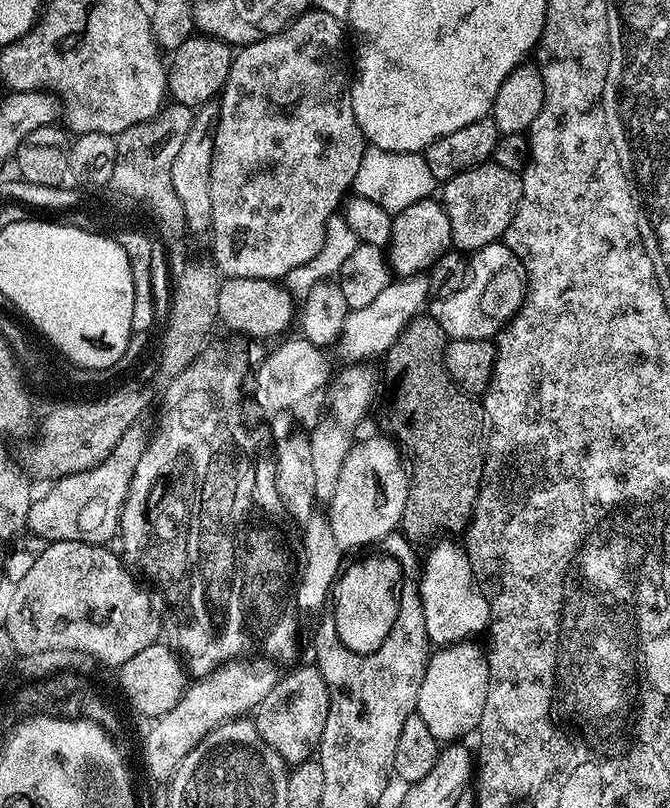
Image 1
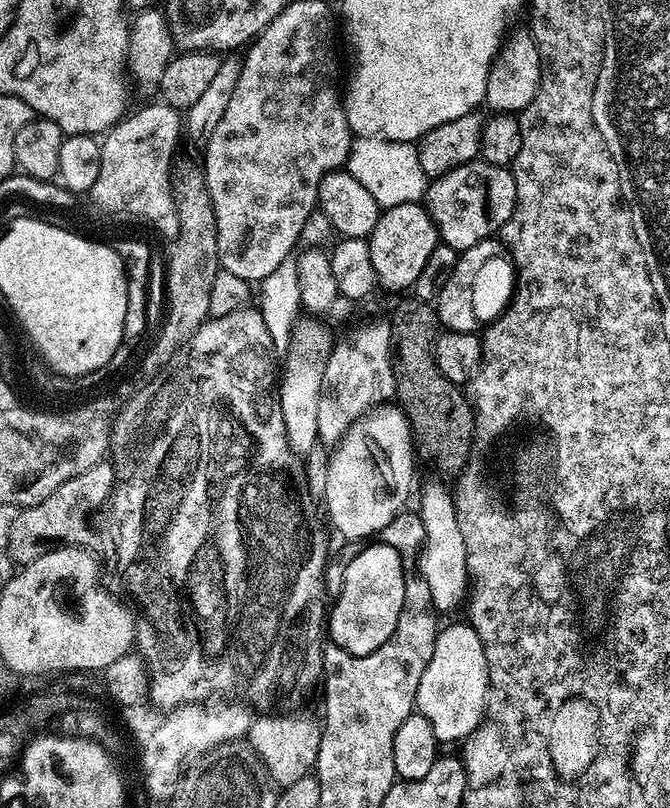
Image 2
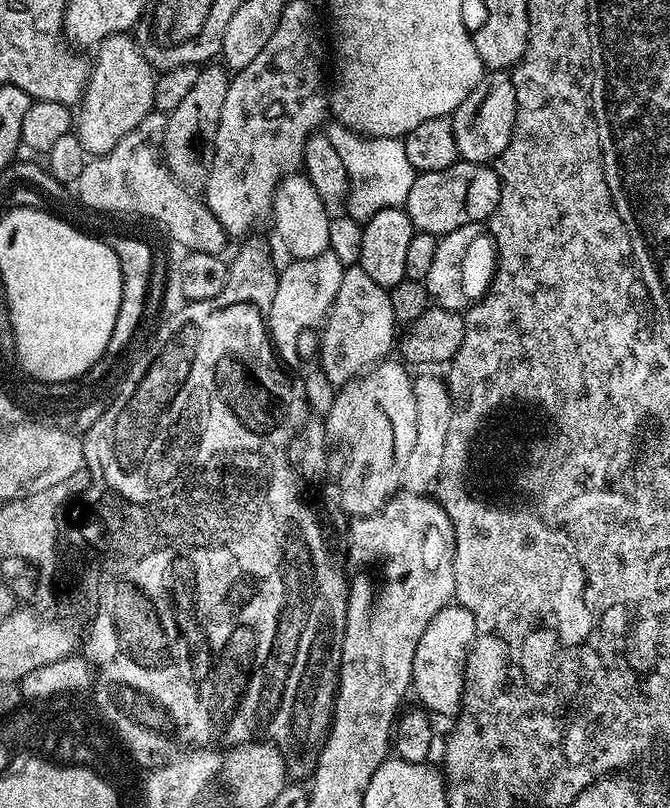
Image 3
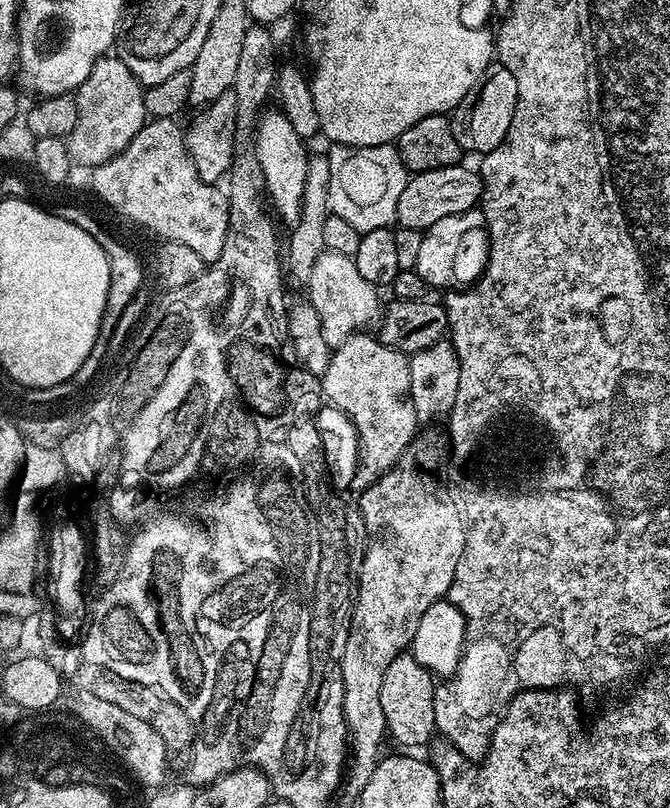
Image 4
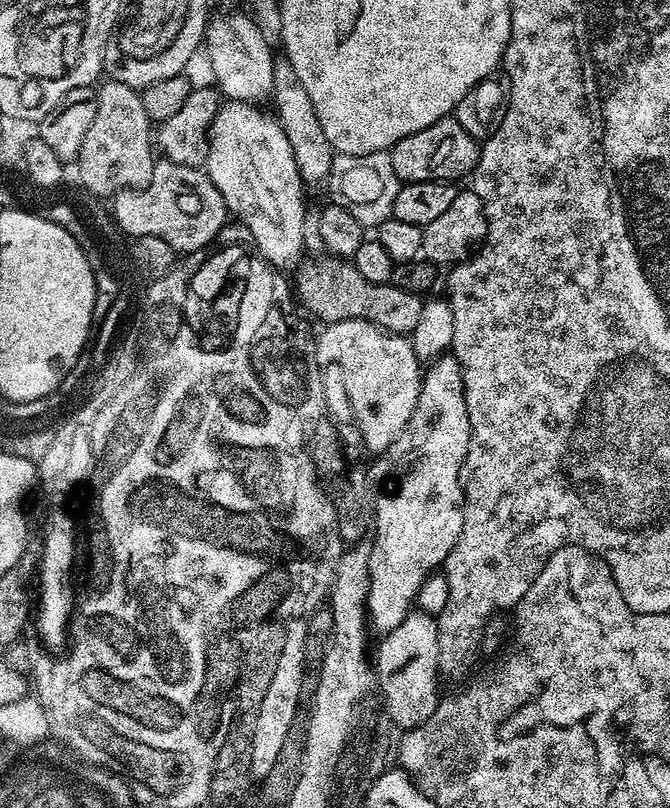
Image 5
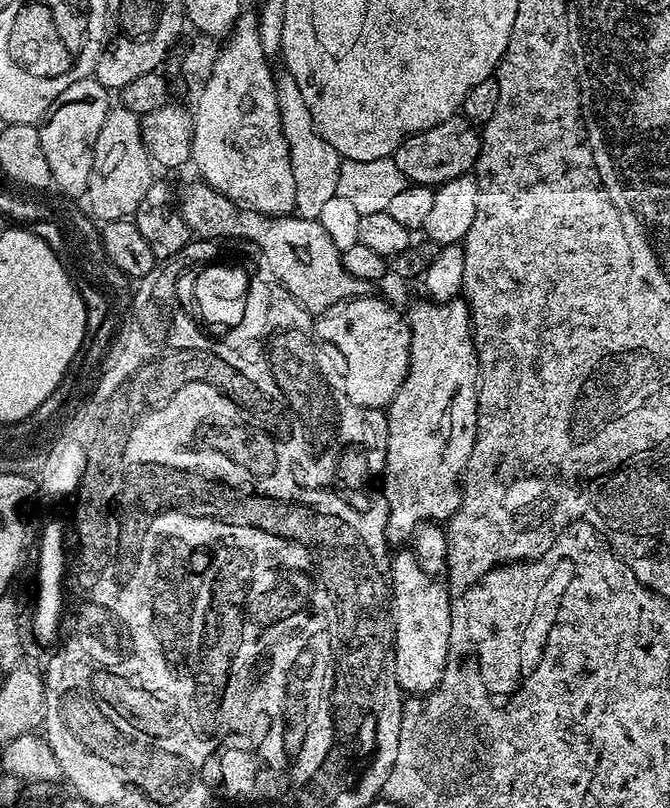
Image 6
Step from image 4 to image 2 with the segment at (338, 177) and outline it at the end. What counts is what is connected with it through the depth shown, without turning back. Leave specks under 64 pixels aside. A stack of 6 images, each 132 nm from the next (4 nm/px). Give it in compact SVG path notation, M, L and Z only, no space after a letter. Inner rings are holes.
M356 136L348 152L346 170L358 178L358 182L362 182L370 194L374 194L374 202L378 202L381 209L421 203L430 183L430 178L422 170L422 162L418 162L415 143L385 140L382 136Z

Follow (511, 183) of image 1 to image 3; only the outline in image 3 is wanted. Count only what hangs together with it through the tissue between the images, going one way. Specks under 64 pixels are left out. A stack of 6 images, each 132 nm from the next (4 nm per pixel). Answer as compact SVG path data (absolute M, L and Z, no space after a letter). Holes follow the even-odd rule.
M457 160L446 170L419 173L410 186L410 194L402 205L418 232L429 232L437 238L467 224L484 224L500 205L500 176L495 167Z

